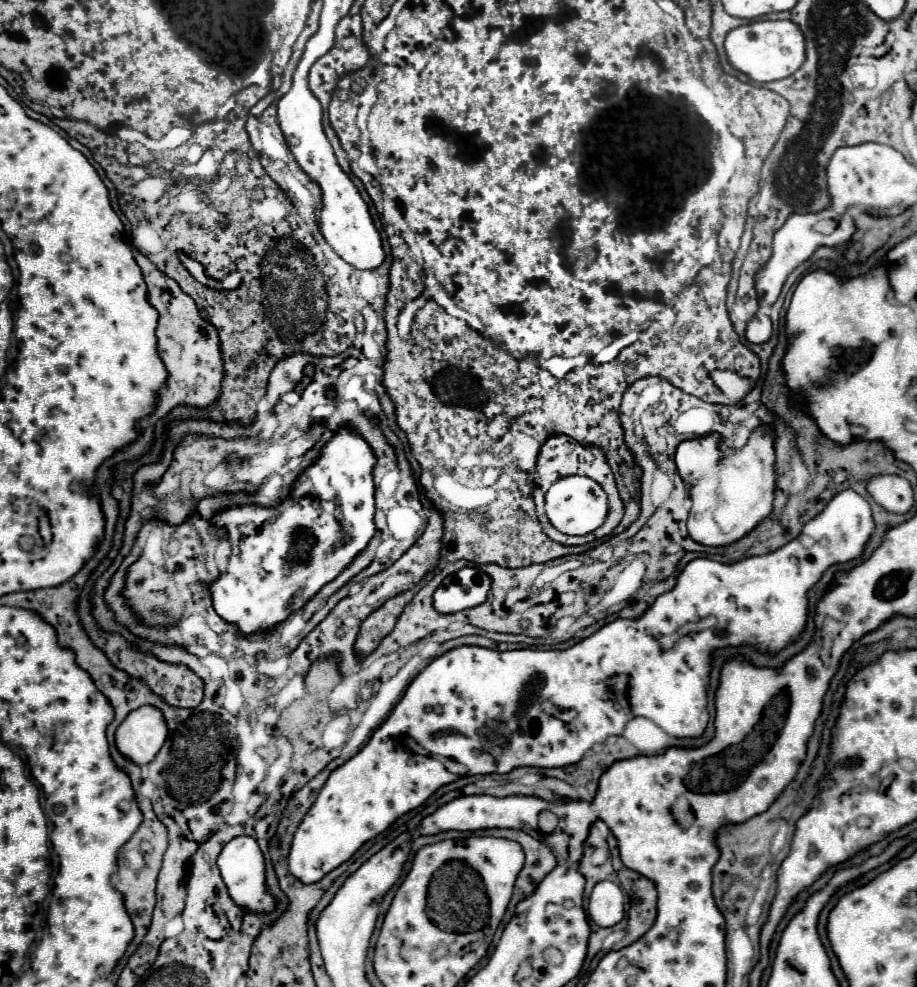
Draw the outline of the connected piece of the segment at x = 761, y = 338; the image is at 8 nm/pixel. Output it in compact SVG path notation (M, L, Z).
M756 313L746 327L746 339L750 343L766 343L772 335L772 321L764 313Z

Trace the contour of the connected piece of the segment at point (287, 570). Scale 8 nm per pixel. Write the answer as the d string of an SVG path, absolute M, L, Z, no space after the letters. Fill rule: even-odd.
M340 429L340 431L324 445L324 449L322 449L322 453L320 453L320 459L302 473L302 477L296 481L292 493L288 495L288 499L284 499L278 507L244 505L244 507L228 509L228 511L224 511L224 513L220 513L220 515L214 517L214 523L216 523L218 527L226 527L226 529L228 529L228 541L232 543L232 551L234 551L234 555L236 555L236 559L234 559L234 571L224 571L224 573L220 575L220 579L210 585L212 599L214 599L214 609L220 613L220 617L222 617L224 621L238 625L238 629L240 629L242 633L246 633L246 635L248 635L248 633L256 633L256 631L264 631L264 629L268 629L268 627L284 621L292 611L304 607L328 581L332 581L334 577L338 577L340 571L354 561L354 557L368 545L368 541L372 539L372 535L374 535L374 531L376 531L376 529L374 529L374 519L372 519L372 517L374 517L374 481L372 481L372 467L374 467L374 465L376 465L376 457L374 457L372 449L368 447L368 443L366 443L360 435L352 433L350 429ZM292 531L312 531L312 535L316 535L316 547L312 547L312 555L308 555L308 563L304 563L304 567L288 567L288 565L284 565L284 555L288 555L288 547L292 547Z

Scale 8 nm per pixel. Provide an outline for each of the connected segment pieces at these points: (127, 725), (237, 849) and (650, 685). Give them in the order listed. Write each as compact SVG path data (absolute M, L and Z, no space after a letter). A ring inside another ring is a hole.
M144 705L132 711L116 731L116 745L122 755L136 765L150 763L168 737L164 713L158 707Z
M234 837L230 843L224 845L220 857L218 857L218 867L222 873L222 879L228 887L230 897L246 911L256 911L256 913L268 913L274 909L274 899L266 893L264 887L264 857L262 851L252 837Z
M846 489L846 491L840 491L836 497L832 497L832 501L824 507L824 511L812 521L808 521L802 533L794 541L786 543L784 547L768 555L748 557L732 565L716 563L704 557L694 559L678 575L676 587L672 591L662 593L640 619L616 619L604 625L602 629L598 629L594 635L572 645L570 649L544 651L520 649L520 651L500 653L494 649L464 645L436 657L408 685L400 703L392 709L388 719L374 731L366 747L330 773L314 805L310 807L310 811L306 813L306 817L302 819L302 823L294 833L292 849L288 855L290 873L298 877L302 883L320 881L326 873L336 869L340 863L348 861L368 839L374 839L376 835L386 831L398 817L420 807L436 789L456 779L450 771L446 771L446 767L442 765L442 761L436 759L436 755L422 757L414 753L410 755L408 751L398 751L400 737L414 739L424 751L432 747L432 739L436 739L440 747L448 747L448 743L452 743L452 761L466 765L472 775L510 773L516 767L574 765L584 757L584 753L594 743L604 743L606 737L610 735L622 735L624 721L636 716L652 719L660 729L664 729L668 735L676 739L702 737L710 721L708 685L710 685L712 653L716 649L742 647L742 645L754 647L760 653L778 653L786 645L798 641L808 621L808 591L818 583L818 579L828 567L862 557L872 531L874 531L874 521L872 521L870 503L856 491ZM708 615L714 615L718 619L718 625L714 629L706 629L698 633L697 624L688 623L688 621L700 621L702 617L708 617ZM584 671L596 671L597 676L608 673L606 685L615 694L621 708L631 715L626 717L618 715L620 713L616 711L618 703L610 691L584 691L584 695L580 697L580 703L566 701L565 712L562 714L567 714L567 722L558 721L546 715L541 706L549 708L548 710L556 708L553 704L556 703L556 683L558 683L558 701L560 701L560 689L562 687L574 689L576 679L584 679ZM480 731L486 731L486 751L480 741Z

